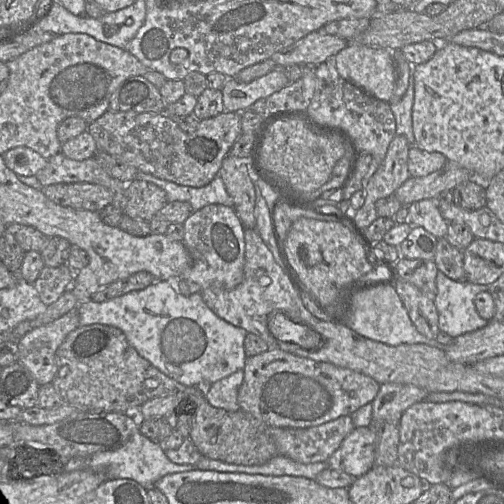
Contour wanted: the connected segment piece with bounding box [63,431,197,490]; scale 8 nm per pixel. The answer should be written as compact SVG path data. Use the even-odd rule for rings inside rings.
M139 431L133 435L128 442L115 451L99 452L86 459L73 459L67 463L63 463L63 471L73 471L79 469L87 469L97 473L103 477L104 481L116 480L116 479L130 479L141 485L146 490L154 488L155 483L168 474L188 472L194 469L193 465L182 465L171 462L165 455L160 444L156 444L150 441L148 438L139 433Z

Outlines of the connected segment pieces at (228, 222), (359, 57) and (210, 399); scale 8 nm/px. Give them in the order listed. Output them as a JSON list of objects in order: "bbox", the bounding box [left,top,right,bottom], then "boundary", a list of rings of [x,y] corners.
[{"bbox":[178,204,244,292],"boundary":[[[211,204],[193,212],[183,223],[183,244],[189,252],[192,265],[178,279],[197,285],[200,292],[206,288],[231,290],[244,277],[244,226],[233,207]]]},{"bbox":[335,45,396,101],"boundary":[[[348,45],[335,55],[335,63],[343,79],[381,101],[390,101],[396,82],[391,51]]]},{"bbox":[206,370,244,412],"boundary":[[[238,370],[213,383],[209,388],[206,388],[207,402],[215,408],[221,408],[229,412],[238,411],[240,407],[237,397],[243,378],[244,370]]]}]

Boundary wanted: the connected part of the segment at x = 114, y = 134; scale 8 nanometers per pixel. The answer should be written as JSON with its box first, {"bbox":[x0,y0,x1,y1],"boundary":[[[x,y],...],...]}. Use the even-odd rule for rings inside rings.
{"bbox":[87,111,242,187],"boundary":[[[106,111],[97,120],[88,124],[87,131],[95,140],[97,152],[110,154],[124,163],[133,165],[140,172],[178,185],[203,187],[218,175],[223,159],[230,153],[235,141],[242,134],[241,114],[224,111],[212,118],[201,120],[193,133],[185,133],[177,123],[161,113]]]}

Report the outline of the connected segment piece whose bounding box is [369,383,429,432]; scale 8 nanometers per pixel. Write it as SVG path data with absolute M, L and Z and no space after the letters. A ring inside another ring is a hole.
M397 383L381 384L375 399L372 402L372 427L375 432L388 422L400 422L402 414L410 406L425 400L429 395L428 391L414 385Z

